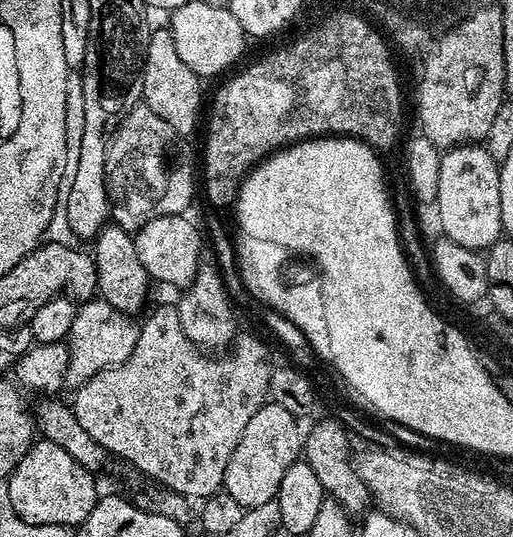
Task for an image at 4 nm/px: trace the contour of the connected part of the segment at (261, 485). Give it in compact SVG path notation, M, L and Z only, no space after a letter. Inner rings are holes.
M274 401L264 403L257 413L249 420L249 425L245 425L245 433L241 433L241 441L237 441L237 449L233 449L233 457L229 457L229 465L225 467L225 477L223 478L222 490L229 493L229 497L237 500L237 505L243 508L256 507L266 503L276 502L281 480L285 477L285 472L289 465L293 465L300 458L303 450L304 432L299 432L300 420L285 405L277 405Z

